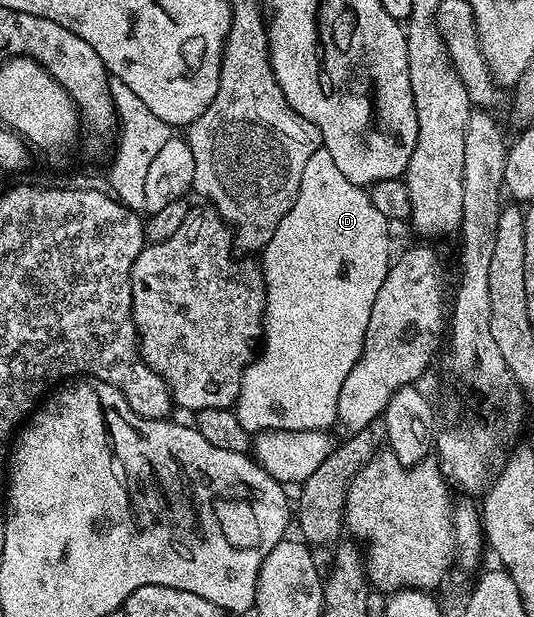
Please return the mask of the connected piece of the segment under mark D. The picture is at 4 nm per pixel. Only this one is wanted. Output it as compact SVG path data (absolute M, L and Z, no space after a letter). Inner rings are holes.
M319 149L309 156L309 164L305 164L305 172L301 172L301 188L297 192L297 200L289 212L285 212L285 220L277 224L277 232L273 232L273 240L261 251L261 265L263 268L263 279L265 280L265 312L263 313L263 336L261 339L261 353L255 361L250 362L245 368L241 380L241 392L235 401L234 411L237 420L241 420L241 428L252 432L261 430L292 430L293 432L305 432L306 430L327 430L334 427L337 422L337 411L339 409L339 393L341 384L349 376L353 364L363 351L365 340L365 328L369 328L369 312L373 312L373 300L377 300L377 291L381 284L385 284L387 270L391 267L393 253L391 254L391 230L388 220L373 208L371 195L362 186L354 186L345 175L333 164L333 156L329 152Z

